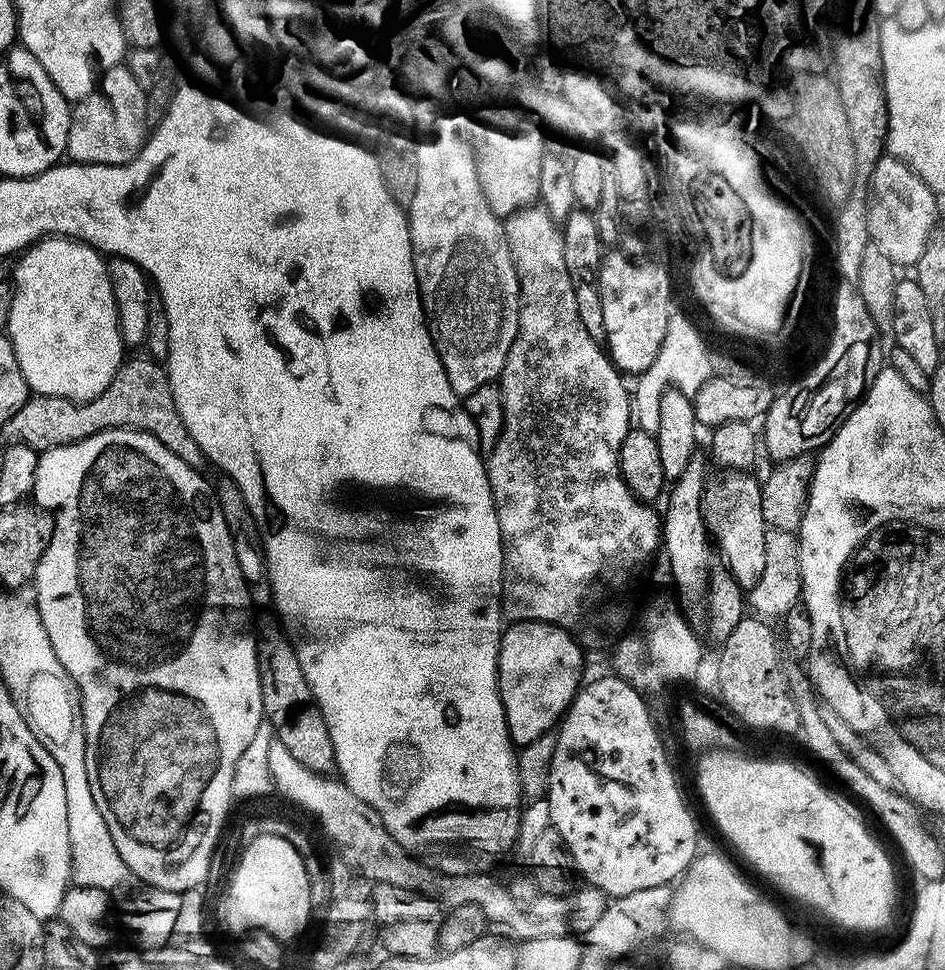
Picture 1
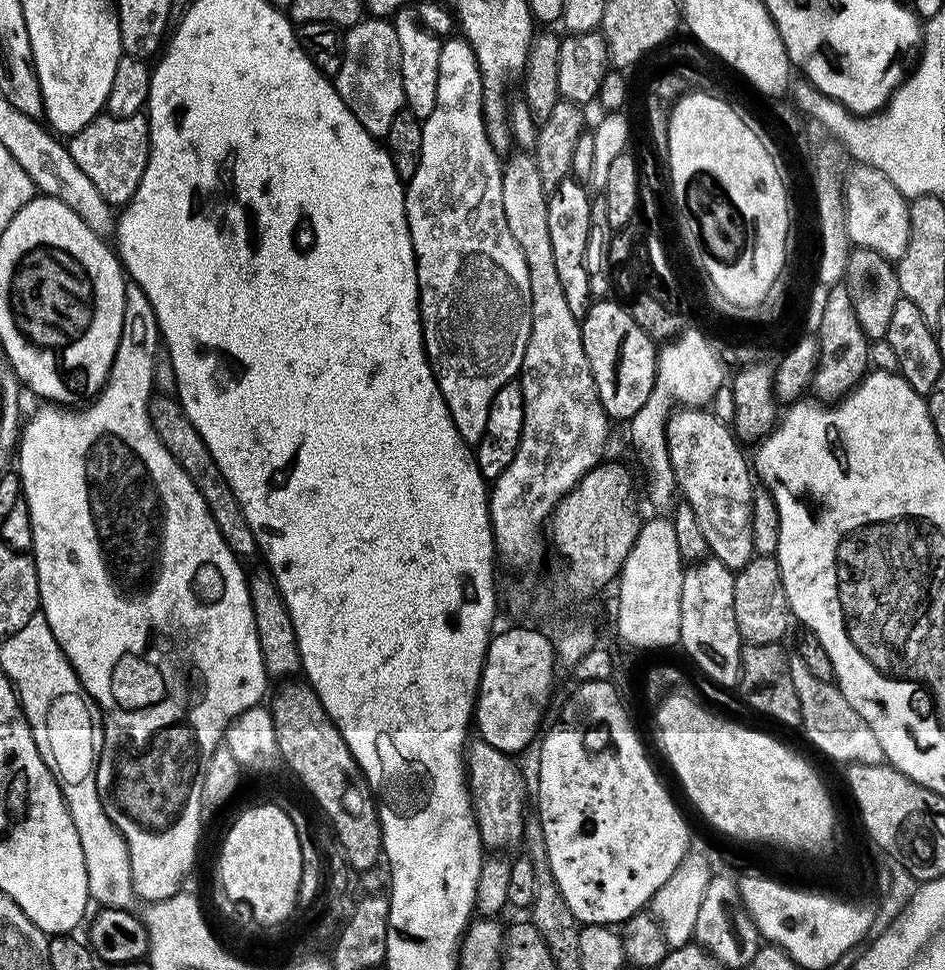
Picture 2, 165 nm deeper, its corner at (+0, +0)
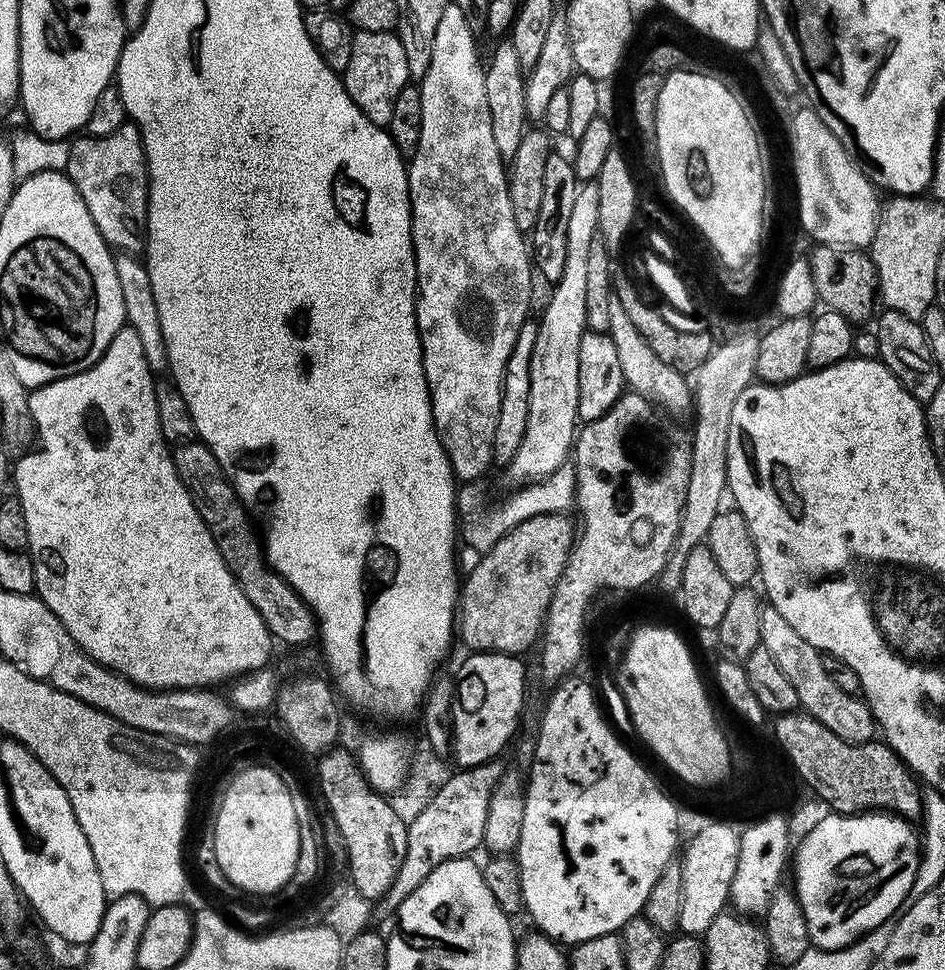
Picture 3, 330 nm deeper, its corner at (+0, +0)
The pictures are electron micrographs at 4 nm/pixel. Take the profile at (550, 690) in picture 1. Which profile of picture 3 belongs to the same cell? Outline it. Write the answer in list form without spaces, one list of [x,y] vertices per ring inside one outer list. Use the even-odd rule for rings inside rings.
[[[472,652],[461,662],[460,673],[454,676],[451,750],[460,768],[473,768],[497,759],[517,735],[524,700],[525,665],[519,655],[506,652]]]

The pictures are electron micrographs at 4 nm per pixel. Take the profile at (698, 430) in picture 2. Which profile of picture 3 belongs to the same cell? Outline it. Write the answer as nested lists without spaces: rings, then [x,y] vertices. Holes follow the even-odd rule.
[[[615,299],[610,302],[610,326],[607,333],[618,349],[618,362],[622,362],[624,383],[631,391],[644,396],[668,414],[688,412],[693,407],[693,389],[690,387],[689,377],[674,370],[674,366],[666,366],[666,362],[662,362],[662,358],[658,358],[658,354],[650,350],[650,342],[646,342],[646,338],[642,338],[642,334],[634,330],[634,322],[630,322],[626,310],[622,310],[622,302]]]

